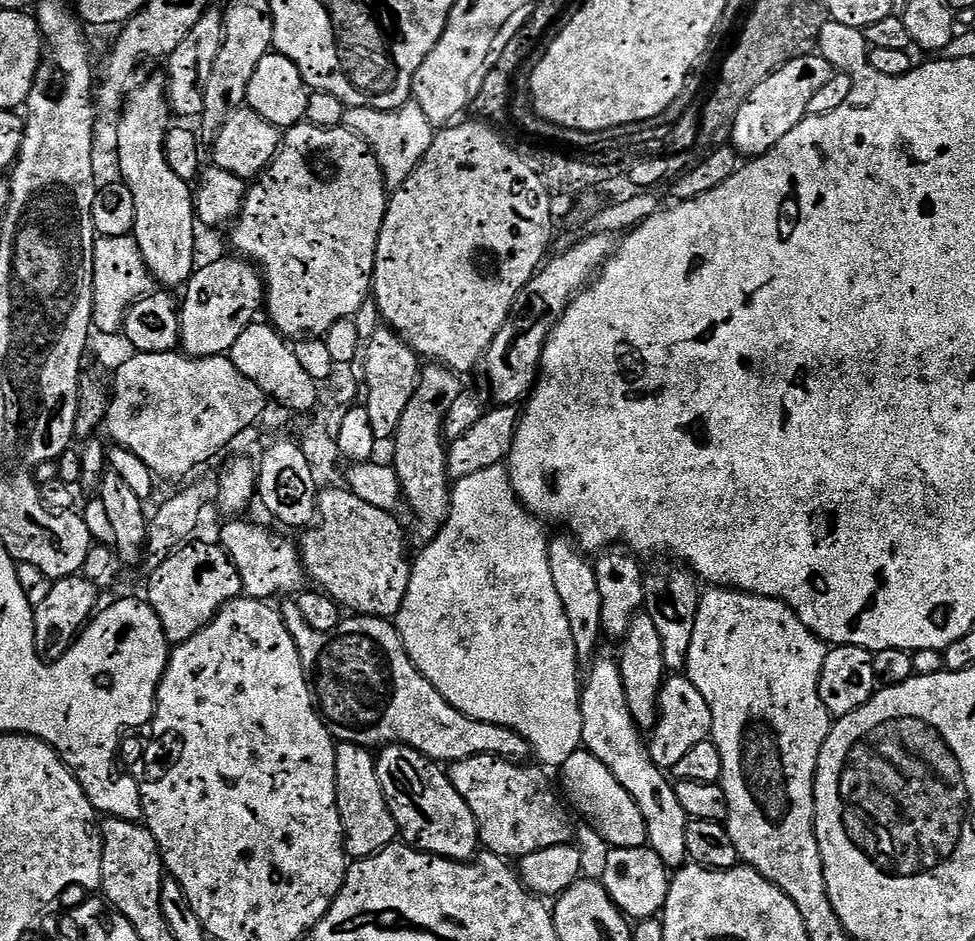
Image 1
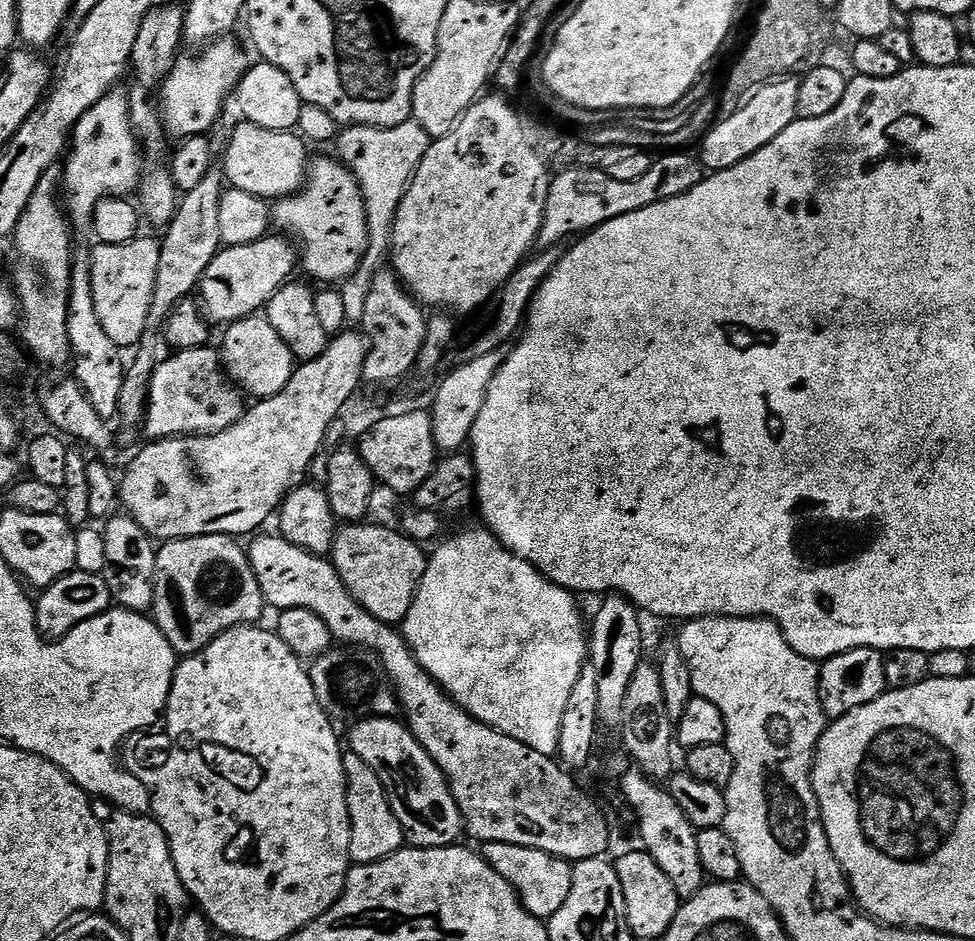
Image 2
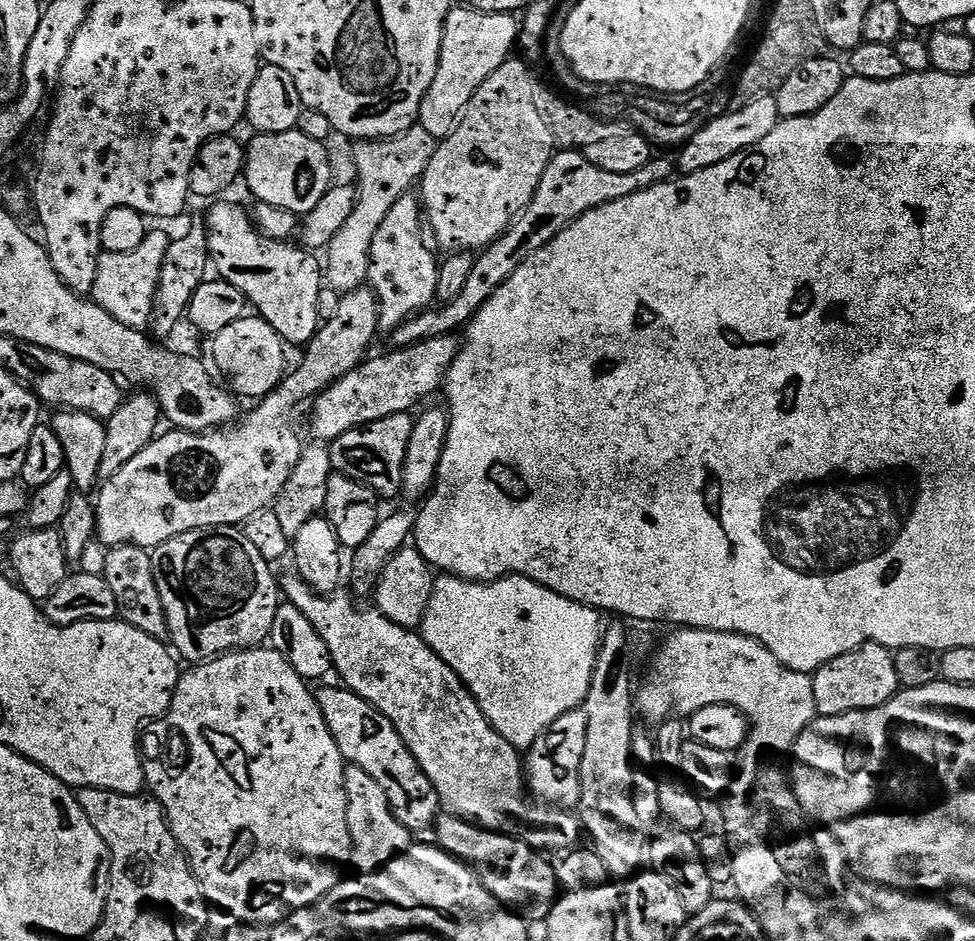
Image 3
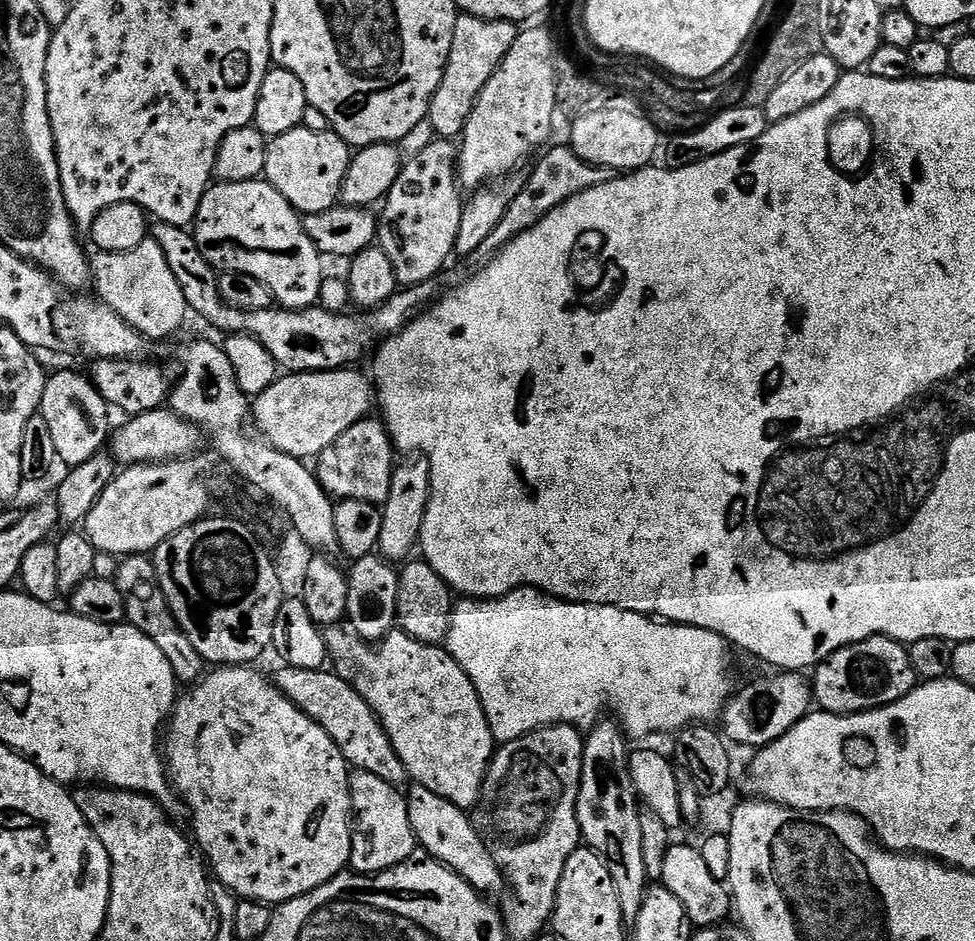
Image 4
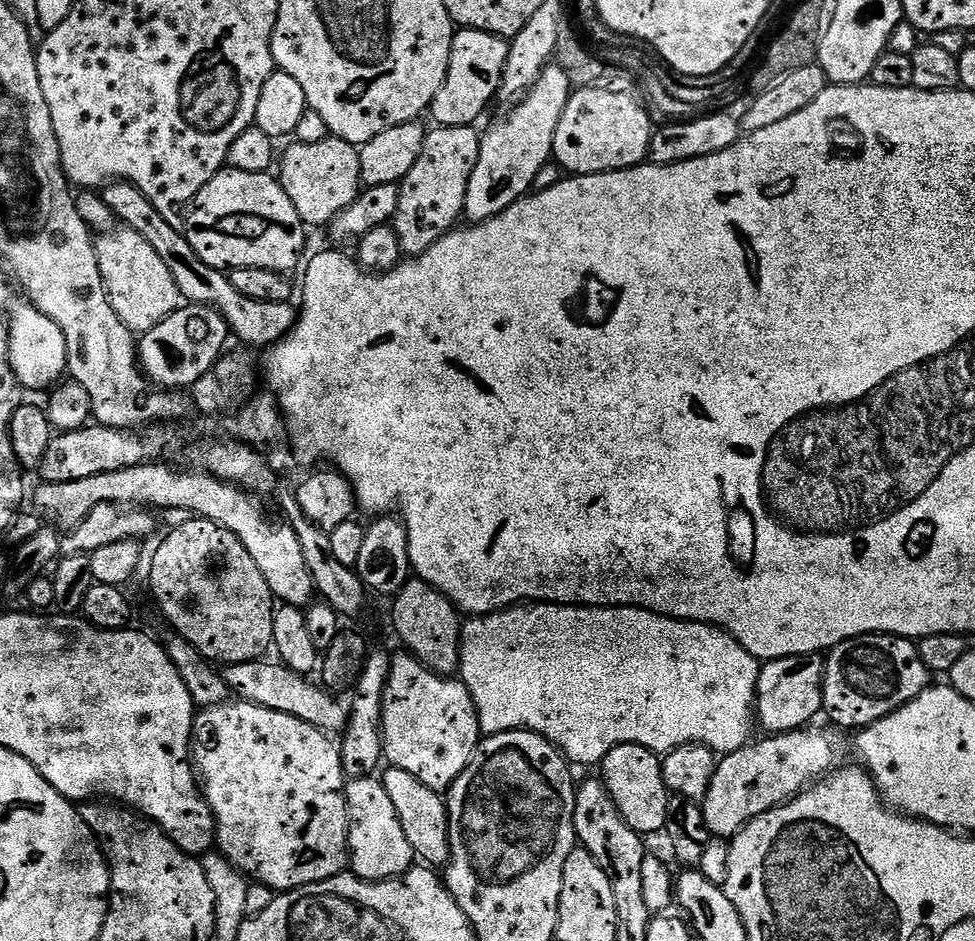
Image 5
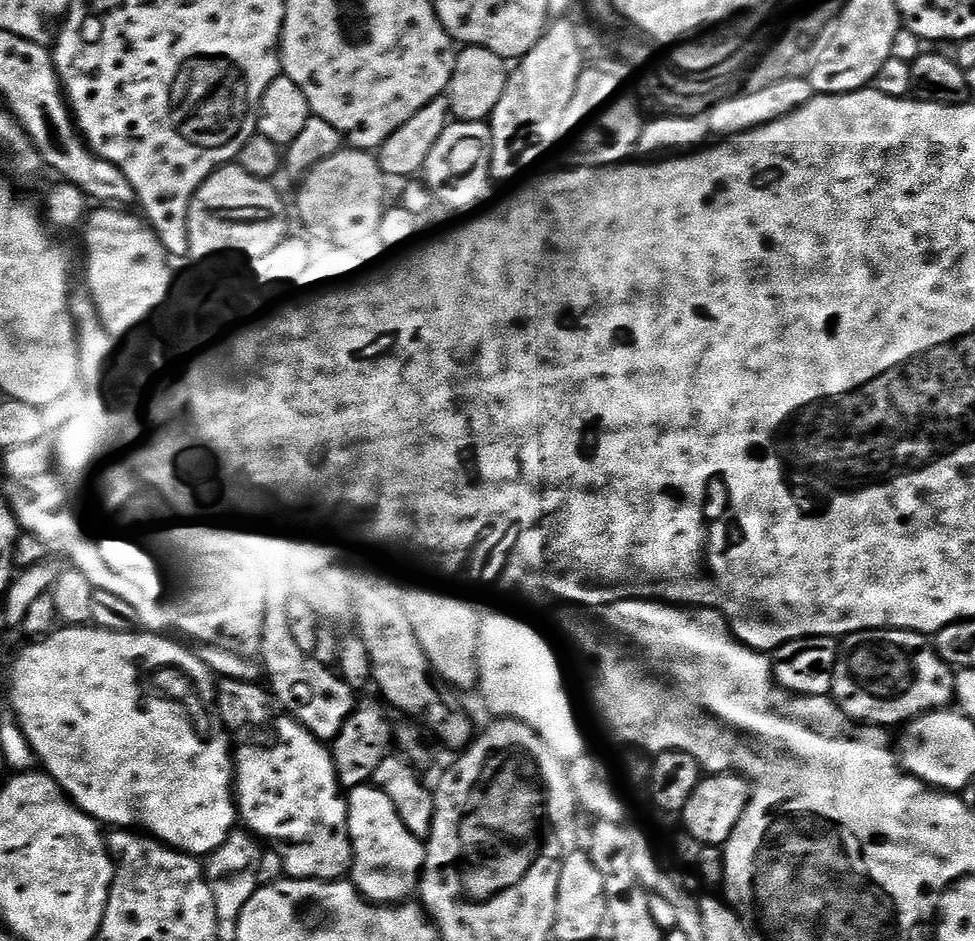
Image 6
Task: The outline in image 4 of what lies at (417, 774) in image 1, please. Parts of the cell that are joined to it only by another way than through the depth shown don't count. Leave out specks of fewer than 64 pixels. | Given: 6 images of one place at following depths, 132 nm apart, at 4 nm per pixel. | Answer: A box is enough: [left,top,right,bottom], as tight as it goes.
[274,665,408,786]

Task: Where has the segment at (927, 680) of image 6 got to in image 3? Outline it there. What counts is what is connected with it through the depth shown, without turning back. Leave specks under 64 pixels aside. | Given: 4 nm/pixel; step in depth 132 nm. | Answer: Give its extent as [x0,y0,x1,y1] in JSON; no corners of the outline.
[812,644,901,716]

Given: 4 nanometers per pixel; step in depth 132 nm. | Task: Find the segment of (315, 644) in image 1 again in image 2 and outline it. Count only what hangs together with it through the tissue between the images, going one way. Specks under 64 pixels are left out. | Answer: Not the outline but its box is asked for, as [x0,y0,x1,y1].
[310,646,398,722]

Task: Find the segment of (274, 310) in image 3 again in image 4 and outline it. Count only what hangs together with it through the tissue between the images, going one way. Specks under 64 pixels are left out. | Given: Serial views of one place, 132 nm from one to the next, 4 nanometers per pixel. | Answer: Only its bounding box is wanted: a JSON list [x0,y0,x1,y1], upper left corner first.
[194,180,326,310]

